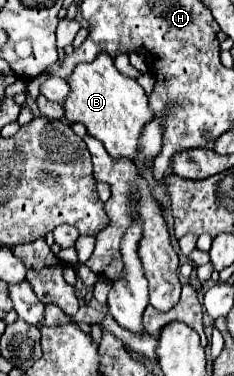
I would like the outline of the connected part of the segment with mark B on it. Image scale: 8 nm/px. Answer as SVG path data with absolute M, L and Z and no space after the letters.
M101 51L91 63L77 63L73 73L67 77L69 95L63 101L63 111L69 123L83 123L95 139L99 139L111 157L129 157L137 155L137 137L153 115L149 109L149 97L143 87L119 73L113 65L113 59Z

